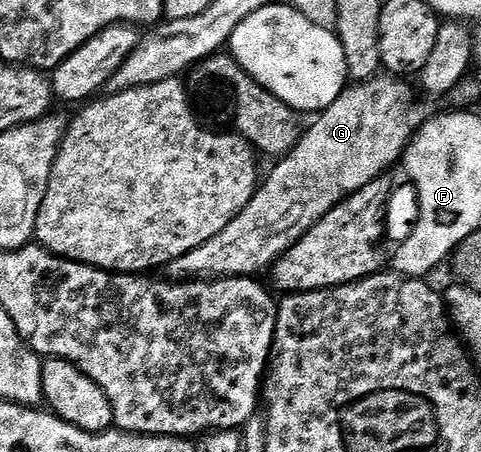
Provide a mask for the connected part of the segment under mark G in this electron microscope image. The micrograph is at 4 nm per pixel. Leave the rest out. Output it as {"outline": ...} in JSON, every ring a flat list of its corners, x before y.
{"outline":[[399,78,383,80,361,80,352,83,343,89,343,93,324,112,318,113,311,125,306,125,305,131,300,135,297,146,288,156,276,159,271,173,266,173,265,179,256,188,249,206,221,230,209,242,189,250,189,254,181,254,173,262,165,265,166,279,182,282,189,279,214,280,216,278,230,278,233,276,254,277,255,272,270,269,279,257,286,254,302,236,329,210,333,210,341,201,351,193,369,186,377,177,388,171,390,164,400,163,403,151,411,142,415,131,411,129,412,103,416,97,411,88]]}

